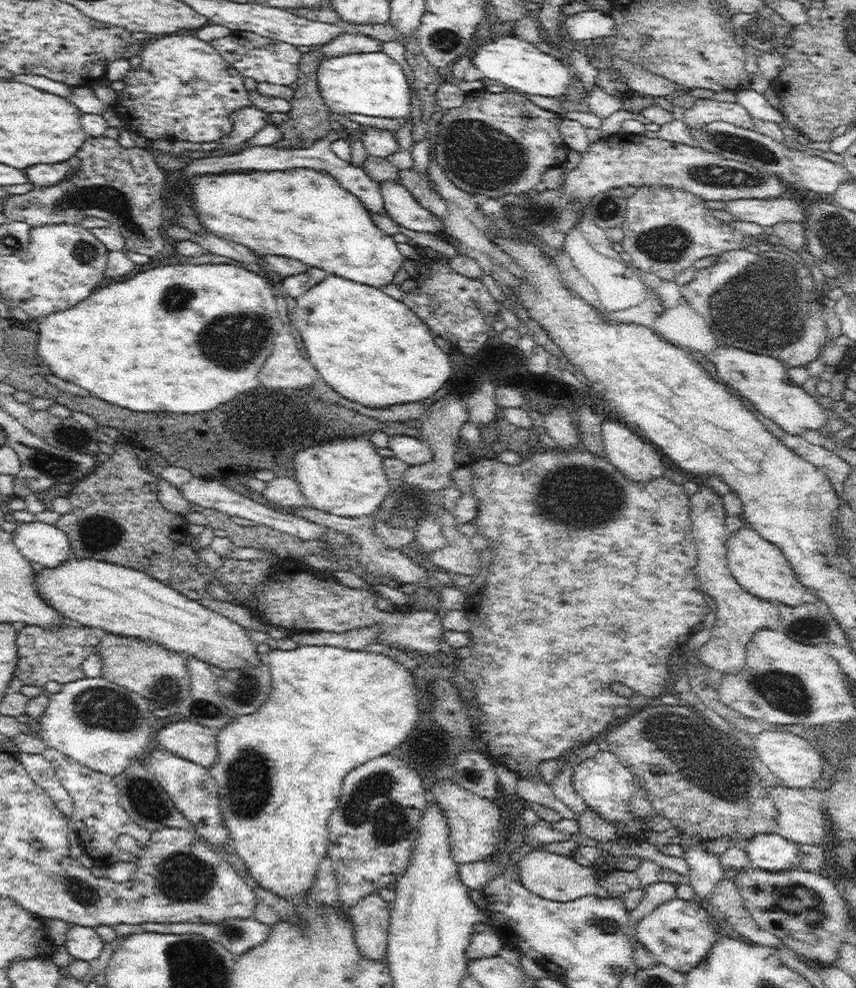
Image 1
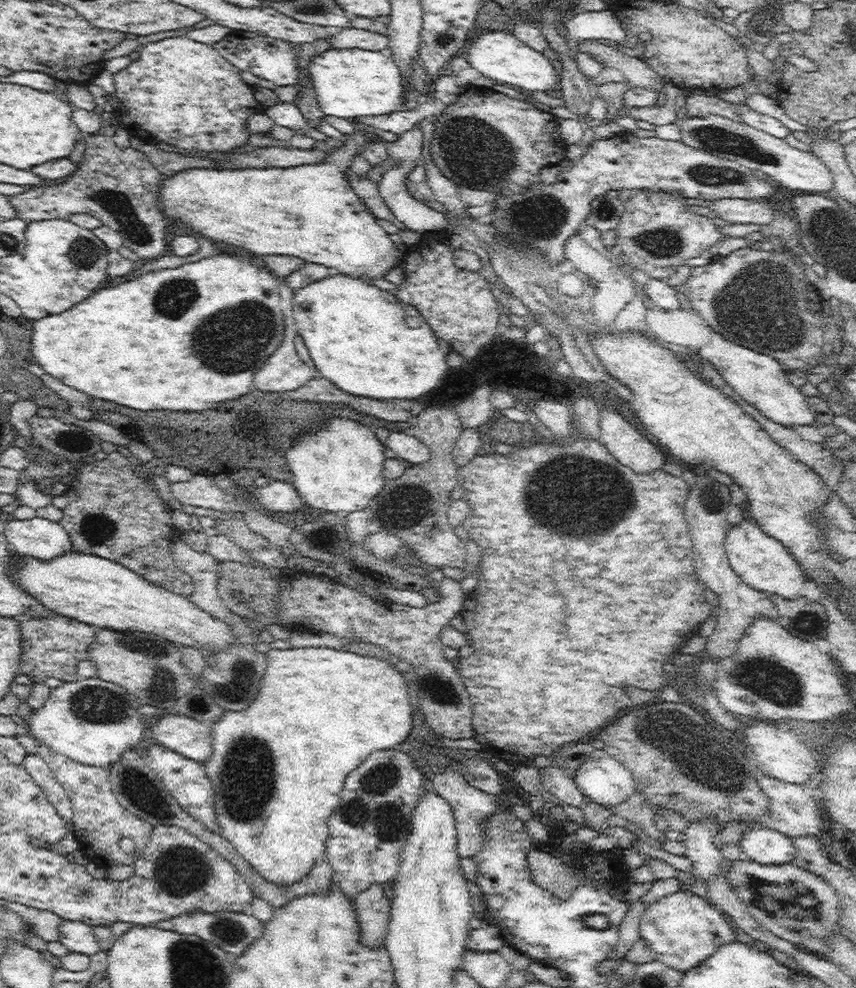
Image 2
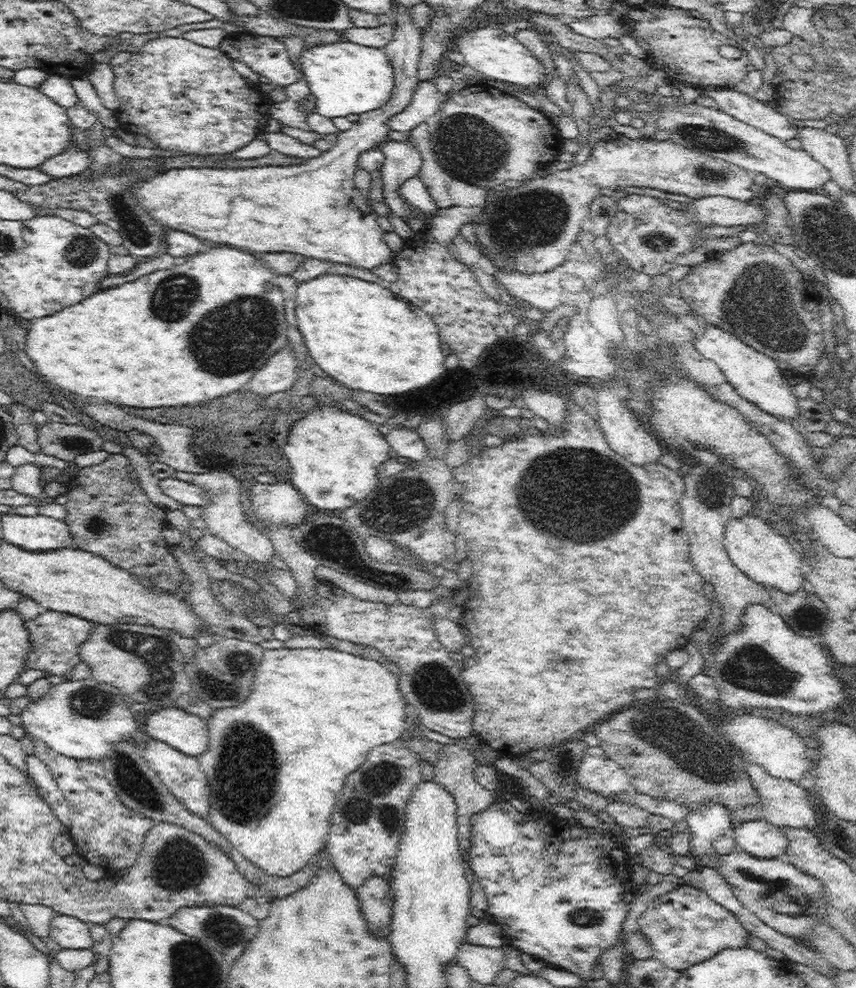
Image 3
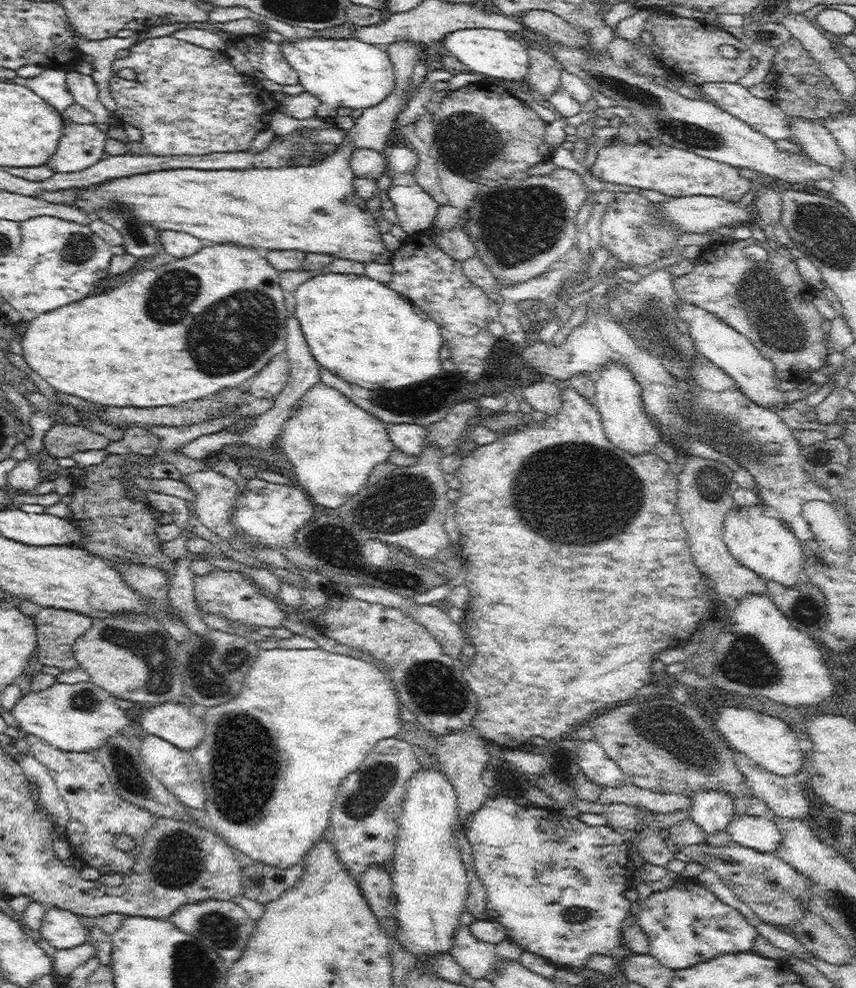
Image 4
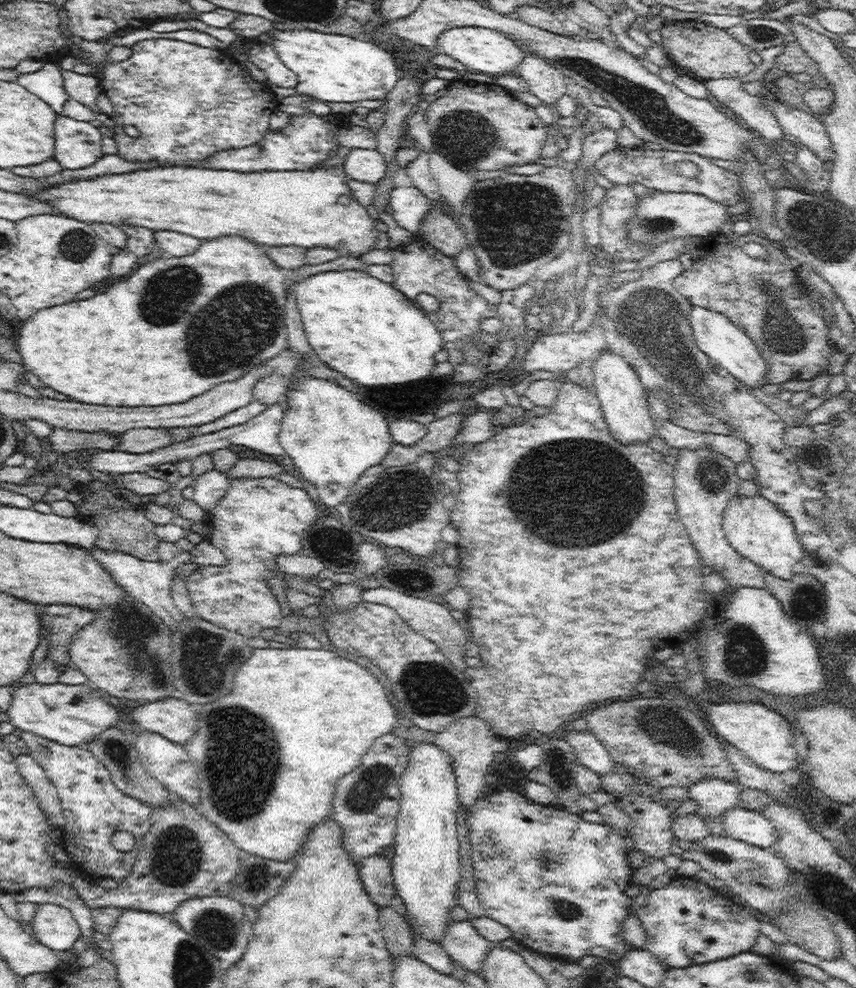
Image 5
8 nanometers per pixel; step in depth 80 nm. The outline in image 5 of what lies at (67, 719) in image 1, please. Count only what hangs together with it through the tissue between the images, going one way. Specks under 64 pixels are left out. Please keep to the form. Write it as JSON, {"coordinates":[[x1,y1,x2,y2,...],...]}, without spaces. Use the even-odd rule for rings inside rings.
{"coordinates":[[60,681,54,684,38,684,34,683,19,685,13,688,11,692,12,699,6,713,10,718,10,723,15,728,20,728,22,731,28,731,38,736,48,738,56,741,58,744,66,746,83,746,91,741,94,737,98,736,103,730,107,728,120,726,118,724,118,712,116,708,110,705,104,699,104,694,99,689,91,686,90,684,66,685]]}

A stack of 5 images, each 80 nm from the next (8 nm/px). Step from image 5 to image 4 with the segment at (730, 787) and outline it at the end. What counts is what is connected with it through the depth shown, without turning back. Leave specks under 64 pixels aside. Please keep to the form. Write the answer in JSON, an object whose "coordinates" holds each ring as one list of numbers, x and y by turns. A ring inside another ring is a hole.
{"coordinates":[[702,790,692,797,688,820,698,824,706,838,715,832,724,832,735,815,734,800,722,790]]}

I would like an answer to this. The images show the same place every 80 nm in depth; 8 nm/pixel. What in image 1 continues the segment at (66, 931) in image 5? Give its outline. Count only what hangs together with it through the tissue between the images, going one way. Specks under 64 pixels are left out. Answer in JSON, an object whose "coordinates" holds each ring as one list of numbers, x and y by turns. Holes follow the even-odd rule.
{"coordinates":[[70,924,64,945,75,959,90,962,101,955,105,942,95,928]]}

